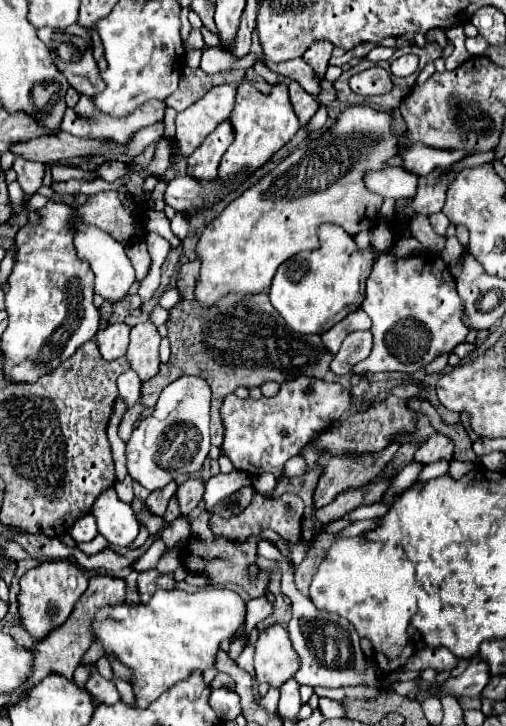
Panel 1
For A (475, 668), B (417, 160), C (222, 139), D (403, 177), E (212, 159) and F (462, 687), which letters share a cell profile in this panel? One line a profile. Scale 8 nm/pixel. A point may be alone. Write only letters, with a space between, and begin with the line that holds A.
A F
B
C E
D

